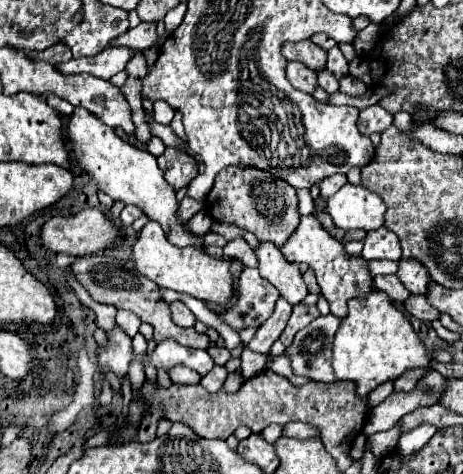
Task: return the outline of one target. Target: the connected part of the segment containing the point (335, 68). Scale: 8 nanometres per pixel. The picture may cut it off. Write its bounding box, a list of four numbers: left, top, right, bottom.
[328,47,348,79]

